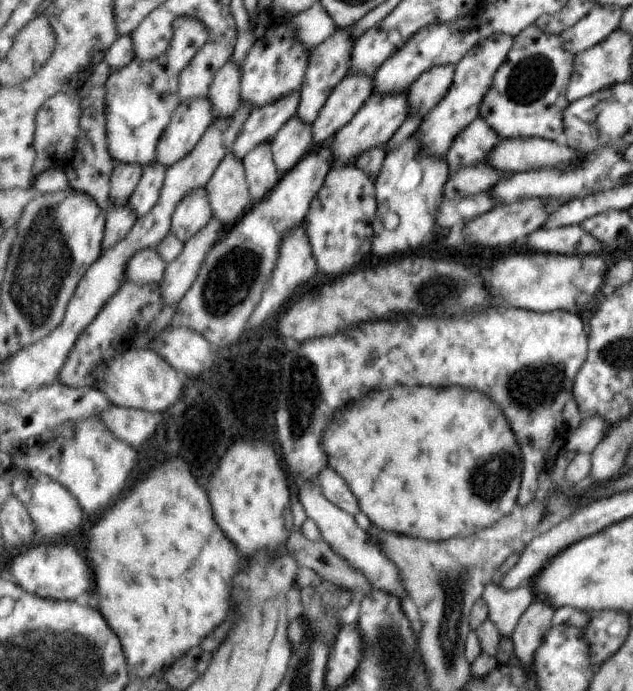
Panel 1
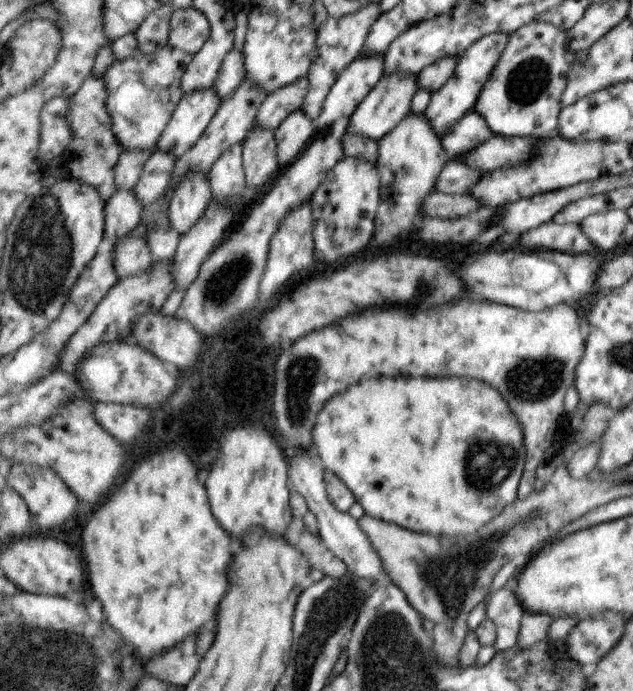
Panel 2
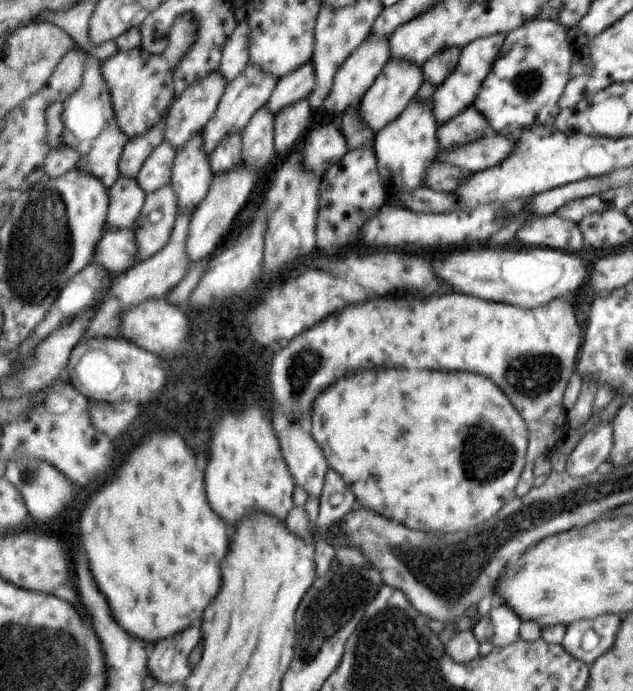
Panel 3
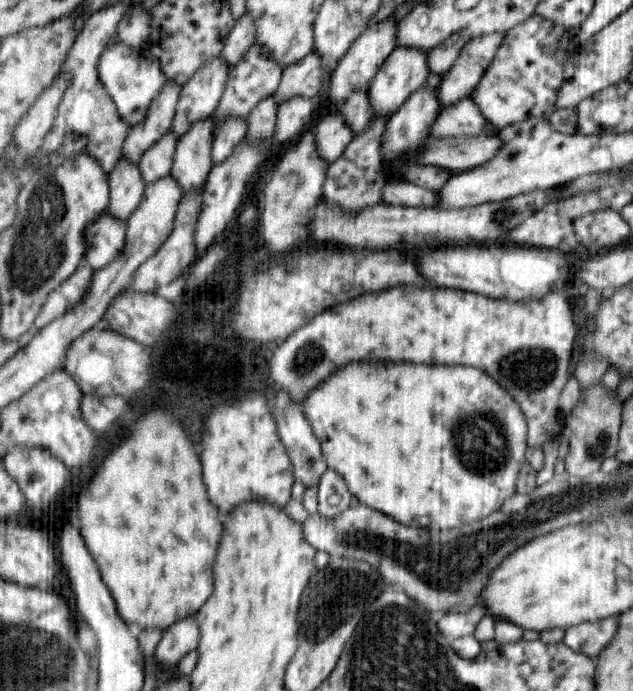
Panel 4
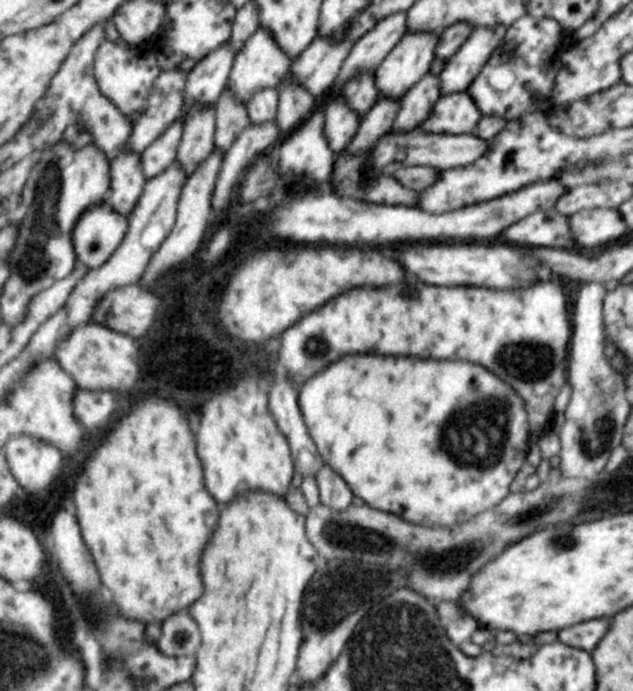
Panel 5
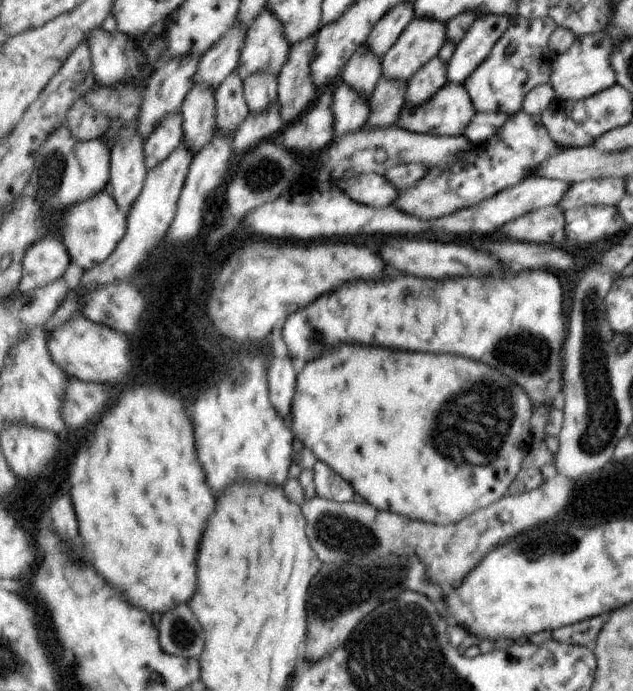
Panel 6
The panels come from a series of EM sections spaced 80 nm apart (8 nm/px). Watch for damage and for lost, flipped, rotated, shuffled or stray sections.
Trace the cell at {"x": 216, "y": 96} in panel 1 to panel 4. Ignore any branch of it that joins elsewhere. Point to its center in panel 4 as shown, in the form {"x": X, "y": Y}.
{"x": 244, "y": 36}

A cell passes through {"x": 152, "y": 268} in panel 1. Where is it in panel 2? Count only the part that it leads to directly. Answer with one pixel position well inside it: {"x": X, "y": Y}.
{"x": 132, "y": 254}

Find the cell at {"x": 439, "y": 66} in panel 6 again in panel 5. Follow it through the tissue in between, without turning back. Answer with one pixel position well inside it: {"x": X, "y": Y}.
{"x": 417, "y": 107}

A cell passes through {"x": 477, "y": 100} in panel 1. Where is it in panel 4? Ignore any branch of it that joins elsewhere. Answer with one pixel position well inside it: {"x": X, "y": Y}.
{"x": 480, "y": 53}

